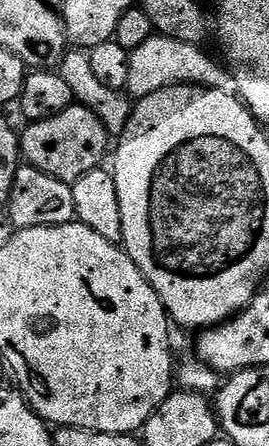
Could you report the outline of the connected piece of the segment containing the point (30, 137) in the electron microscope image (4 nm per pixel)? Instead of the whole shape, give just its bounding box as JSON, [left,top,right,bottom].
[20,106,111,183]

